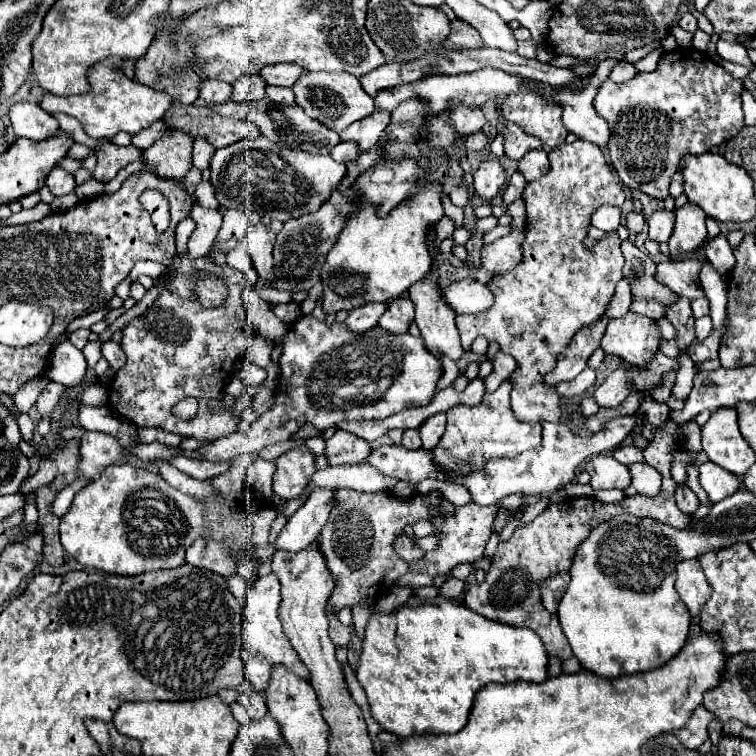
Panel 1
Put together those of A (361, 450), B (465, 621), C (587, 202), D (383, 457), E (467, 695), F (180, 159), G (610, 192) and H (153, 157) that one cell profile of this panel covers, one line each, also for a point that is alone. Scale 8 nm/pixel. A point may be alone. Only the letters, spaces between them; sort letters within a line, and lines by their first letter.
A
B E
C G
D
F H

